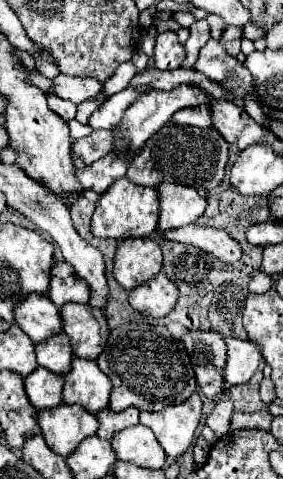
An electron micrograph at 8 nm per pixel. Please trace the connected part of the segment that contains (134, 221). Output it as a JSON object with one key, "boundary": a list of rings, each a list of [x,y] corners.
{"boundary":[[[121,177],[109,185],[109,189],[97,201],[97,209],[91,219],[91,233],[99,239],[127,239],[149,237],[157,229],[159,219],[159,191],[157,187],[143,187]]]}

